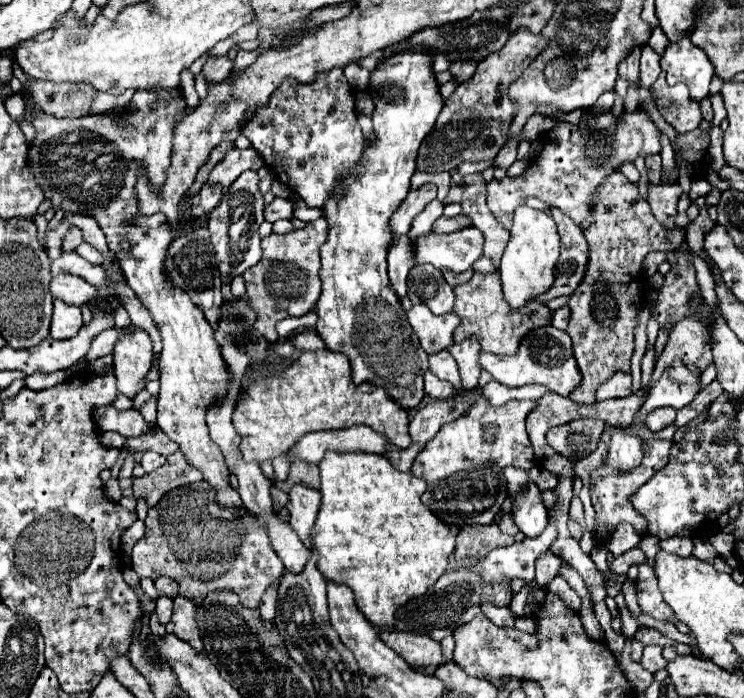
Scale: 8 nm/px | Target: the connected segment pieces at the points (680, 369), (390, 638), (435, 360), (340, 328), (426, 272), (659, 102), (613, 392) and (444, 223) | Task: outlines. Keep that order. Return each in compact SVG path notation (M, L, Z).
M674 360L674 364L652 384L650 394L636 416L636 426L644 426L646 414L654 408L670 406L680 410L688 406L698 392L700 392L700 372L692 372L686 368L682 360Z
M380 632L380 638L386 640L386 644L398 652L412 668L422 668L422 672L434 674L434 670L444 664L444 652L440 642L432 640L424 634L412 634L412 632Z
M448 350L430 354L430 372L434 372L438 378L448 380L454 388L460 390L460 376L458 376L458 364L450 356Z
M402 50L384 58L370 74L368 92L374 100L374 140L362 152L366 172L362 176L346 176L338 184L338 196L322 206L328 222L328 240L320 248L322 294L314 306L320 338L328 350L348 356L354 382L370 382L384 388L406 410L420 406L424 400L428 354L418 344L400 298L390 286L386 256L394 242L390 216L410 190L418 148L434 128L444 106L432 64L434 56L424 50Z
M430 264L410 270L408 298L412 304L426 304L434 314L446 314L454 308L454 290L448 286L442 272Z
M662 72L656 84L652 86L652 94L660 114L678 134L686 134L700 126L702 122L700 104L694 100L688 100L688 88L684 88L684 84L668 86L666 74Z
M618 372L618 376L612 376L606 384L598 386L596 400L608 400L608 398L624 398L630 396L632 376L626 372Z
M458 214L458 216L454 216L454 218L438 218L436 222L434 222L434 232L438 232L438 234L446 234L446 232L456 232L456 230L462 230L462 228L468 228L468 226L472 226L470 224L470 218L466 218L466 216L462 216L462 214Z

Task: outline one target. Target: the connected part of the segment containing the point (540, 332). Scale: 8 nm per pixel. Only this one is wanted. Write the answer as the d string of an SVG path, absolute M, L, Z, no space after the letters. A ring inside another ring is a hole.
M546 326L546 328L534 328L520 344L520 350L516 356L492 356L482 352L480 354L480 364L484 370L488 370L500 384L518 388L526 384L542 384L550 392L556 392L560 396L568 396L578 384L580 384L580 372L578 364L574 360L572 352L572 340L566 332Z

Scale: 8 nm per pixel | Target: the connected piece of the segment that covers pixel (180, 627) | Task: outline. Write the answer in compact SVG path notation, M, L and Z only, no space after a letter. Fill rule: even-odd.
M184 596L174 598L174 614L172 614L174 634L182 638L184 642L188 642L194 648L194 652L202 652L202 638L200 638L200 630L198 630L194 612L196 612L194 602L190 602Z

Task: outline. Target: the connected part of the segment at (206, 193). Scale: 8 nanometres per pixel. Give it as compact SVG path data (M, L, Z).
M204 184L202 186L202 190L200 190L200 206L202 206L202 210L208 214L208 212L212 212L216 206L218 206L218 202L222 200L222 186L220 184Z

